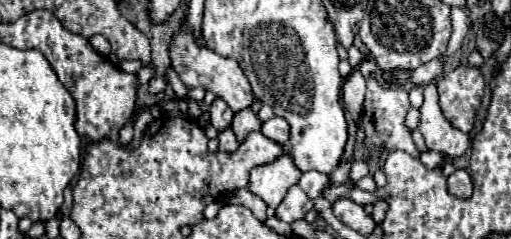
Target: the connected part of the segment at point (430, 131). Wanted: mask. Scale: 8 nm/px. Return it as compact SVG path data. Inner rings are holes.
M429 82L423 86L425 90L425 102L419 108L421 112L421 122L419 122L419 130L425 138L425 144L429 150L435 152L447 152L449 156L457 158L463 156L469 148L471 148L471 140L465 132L453 128L437 102L437 84Z

